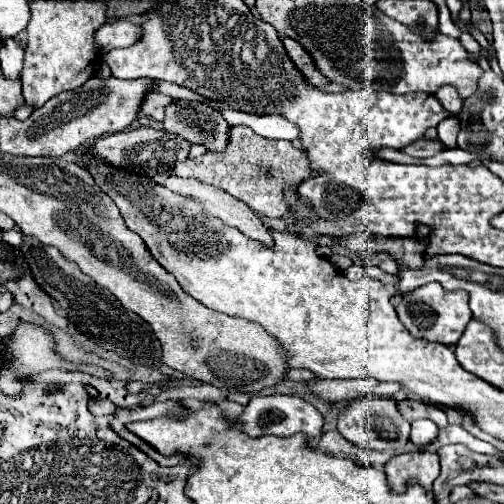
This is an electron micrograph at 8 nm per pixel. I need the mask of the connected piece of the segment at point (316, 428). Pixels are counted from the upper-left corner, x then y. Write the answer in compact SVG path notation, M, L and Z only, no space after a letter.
M272 394L272 396L252 396L248 406L244 408L242 416L242 430L248 432L252 438L274 434L274 436L292 436L304 432L310 440L322 434L322 414L300 396L292 394Z

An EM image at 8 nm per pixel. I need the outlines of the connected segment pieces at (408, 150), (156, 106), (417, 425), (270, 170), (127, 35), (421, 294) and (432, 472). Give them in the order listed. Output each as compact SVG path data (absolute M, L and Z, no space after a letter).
M416 140L408 146L404 146L400 152L412 156L412 158L418 158L418 160L424 160L424 158L430 158L434 154L440 154L442 152L442 144L440 140Z
M150 92L146 98L144 98L144 104L140 108L140 114L142 116L150 116L154 120L164 120L164 110L168 104L172 104L174 98L166 96L166 94L160 94L160 92Z
M414 420L410 440L416 446L424 446L436 438L436 432L438 432L438 426L432 420Z
M232 126L228 134L230 138L224 152L208 152L198 158L186 158L174 166L172 174L180 178L196 178L204 184L222 188L236 200L248 204L258 216L284 218L284 214L288 214L284 192L288 188L298 190L302 182L316 176L316 172L310 166L308 154L300 148L294 148L288 140L262 138L254 134L254 130L248 126Z
M130 20L108 22L96 34L96 48L100 48L100 54L106 54L112 48L132 46L140 38L142 38L142 28L136 26L136 24L132 24Z
M430 282L416 292L402 298L396 308L400 322L418 338L434 340L446 346L456 346L460 336L464 334L468 322L472 320L472 310L468 306L468 292L466 290L444 290L438 282Z
M414 450L398 454L386 462L388 482L396 492L404 492L408 480L418 480L426 490L432 490L432 482L438 476L438 450Z

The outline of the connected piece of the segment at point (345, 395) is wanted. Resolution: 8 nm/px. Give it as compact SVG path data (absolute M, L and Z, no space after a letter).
M374 378L316 380L316 382L308 382L308 386L322 400L348 400L352 396L368 396L368 392L393 395L401 389L401 386L397 383L382 384Z

